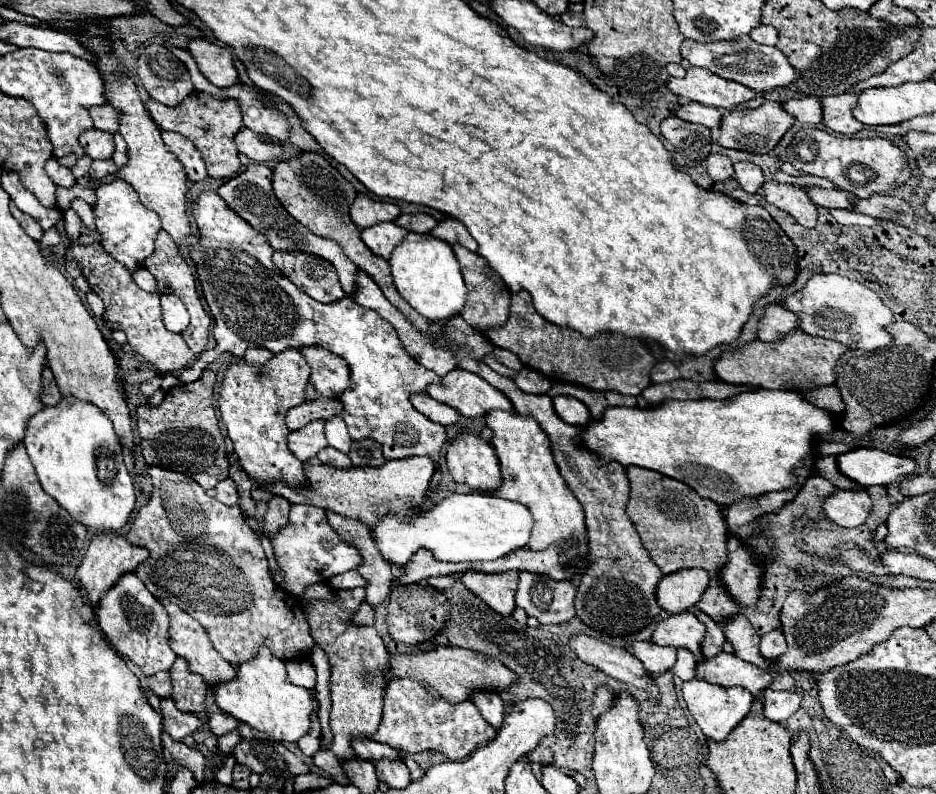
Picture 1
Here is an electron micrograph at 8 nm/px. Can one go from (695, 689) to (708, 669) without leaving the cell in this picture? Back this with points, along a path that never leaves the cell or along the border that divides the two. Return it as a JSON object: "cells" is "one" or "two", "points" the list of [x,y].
{"cells":"two","points":[[695,678],[727,688],[743,687],[749,690],[754,697]]}

